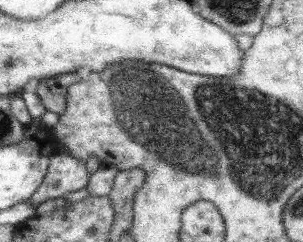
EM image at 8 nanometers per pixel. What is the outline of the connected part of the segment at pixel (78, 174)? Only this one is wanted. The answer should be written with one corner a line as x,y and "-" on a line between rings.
57,141
58,150
50,158
49,168
41,186
31,196
29,203
39,207
45,200
64,197
71,192
81,192
89,183
90,174
85,162
75,158

